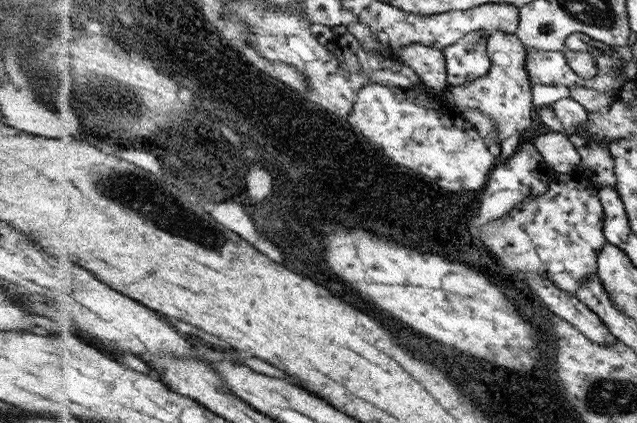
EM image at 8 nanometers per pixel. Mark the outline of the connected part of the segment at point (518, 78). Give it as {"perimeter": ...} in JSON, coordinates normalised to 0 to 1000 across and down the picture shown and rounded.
{"perimeter":[[[771,76],[765,97],[765,132],[771,144],[768,170],[735,199],[703,203],[699,210],[699,232],[710,260],[727,267],[732,255],[752,258],[752,267],[768,277],[777,291],[780,322],[772,333],[760,329],[768,350],[804,324],[813,310],[826,314],[835,296],[837,234],[834,191],[823,154],[826,123],[824,106],[808,78]]]}

